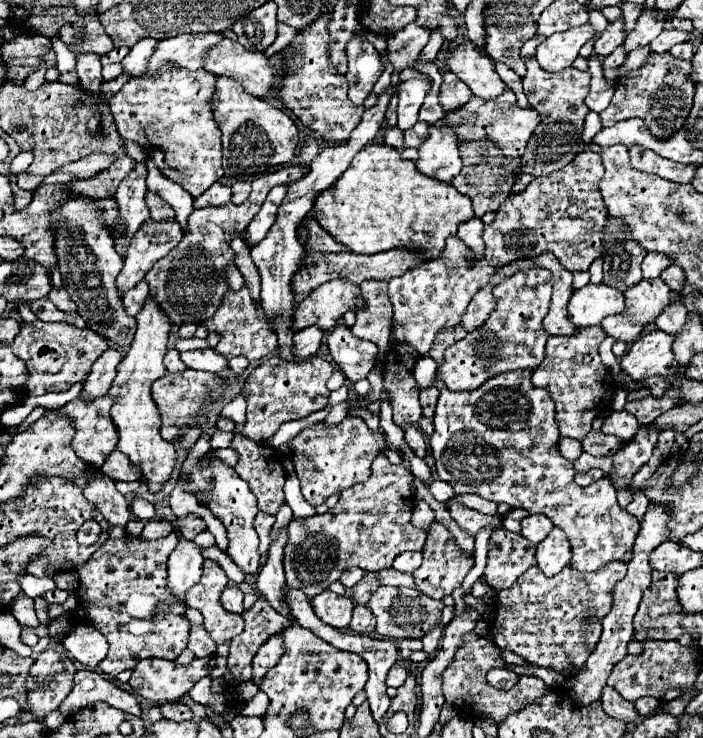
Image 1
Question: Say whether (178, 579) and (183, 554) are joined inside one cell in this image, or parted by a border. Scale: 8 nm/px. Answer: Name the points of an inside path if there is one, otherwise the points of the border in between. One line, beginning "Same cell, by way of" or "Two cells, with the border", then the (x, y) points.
Same cell, by way of (182, 567)

